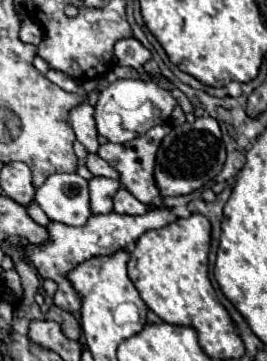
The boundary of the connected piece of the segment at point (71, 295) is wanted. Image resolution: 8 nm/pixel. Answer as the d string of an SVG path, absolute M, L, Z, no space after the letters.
M161 206L161 208L147 210L141 216L121 216L117 212L91 216L89 222L85 226L81 226L81 228L51 222L49 228L47 228L49 234L51 234L51 242L45 244L45 246L27 246L27 248L23 248L23 256L27 256L27 260L31 264L35 264L41 278L51 278L51 280L57 282L59 288L57 288L57 292L53 296L55 306L59 306L59 308L63 308L67 312L79 312L81 310L81 296L73 288L73 284L69 280L71 270L75 270L79 264L83 264L89 258L95 258L95 256L101 256L101 254L107 256L107 254L115 254L119 250L125 250L133 242L137 242L143 232L153 230L153 228L163 228L163 226L175 222L175 220L177 220L177 216L173 214L173 210Z

